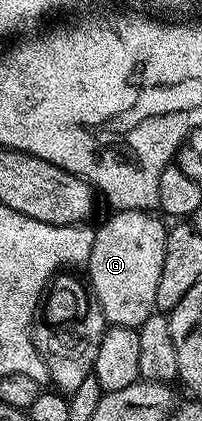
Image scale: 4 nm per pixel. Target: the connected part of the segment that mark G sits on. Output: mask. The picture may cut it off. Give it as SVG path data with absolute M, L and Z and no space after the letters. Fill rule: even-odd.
M116 210L111 214L113 216L104 225L96 228L94 246L86 265L86 280L105 321L111 327L126 326L139 330L142 322L157 311L158 278L162 278L168 228L163 224L165 221L151 211Z

